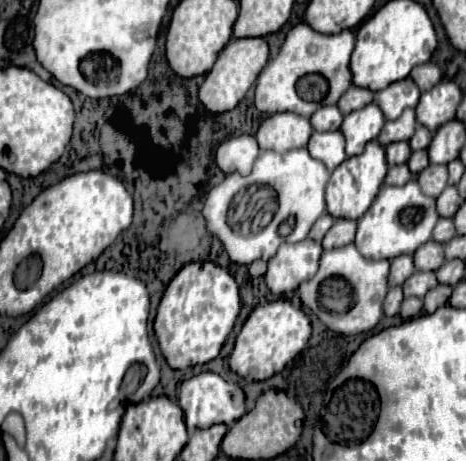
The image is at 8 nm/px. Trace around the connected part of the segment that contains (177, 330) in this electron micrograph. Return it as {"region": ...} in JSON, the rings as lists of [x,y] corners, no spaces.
{"region":[[[191,262],[183,266],[165,288],[155,316],[155,336],[167,364],[175,370],[205,364],[219,356],[221,346],[241,308],[235,278],[213,262]]]}

